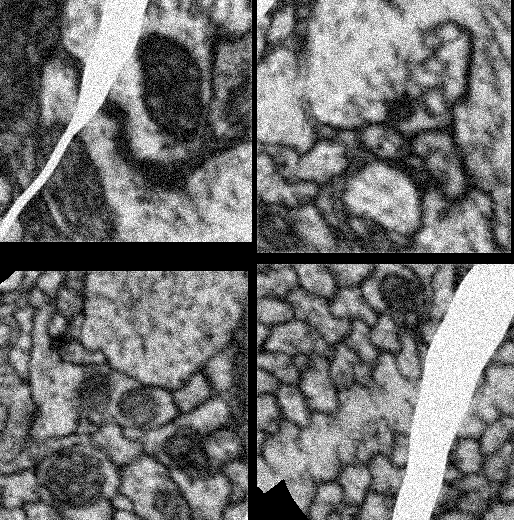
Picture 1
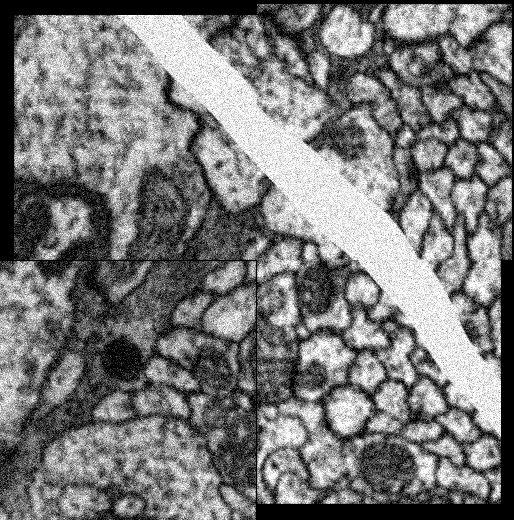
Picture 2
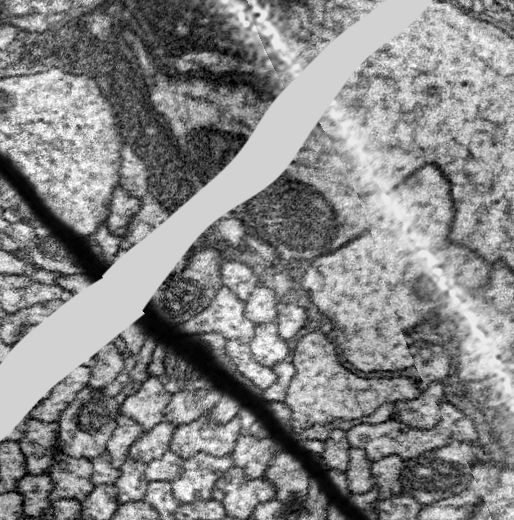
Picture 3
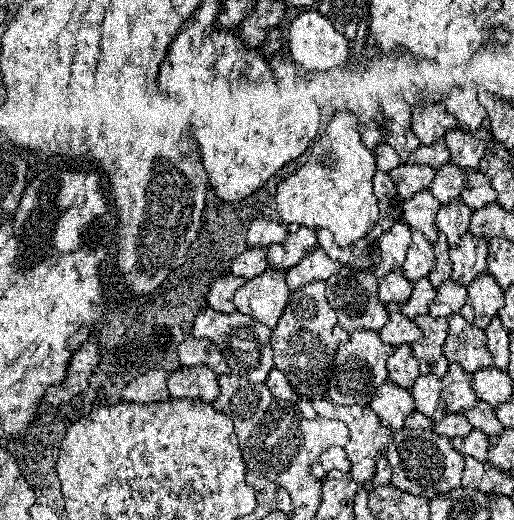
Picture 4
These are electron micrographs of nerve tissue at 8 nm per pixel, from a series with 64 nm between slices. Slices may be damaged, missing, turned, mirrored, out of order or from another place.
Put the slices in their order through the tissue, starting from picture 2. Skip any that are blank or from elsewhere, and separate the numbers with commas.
2, 4, 1, 3

